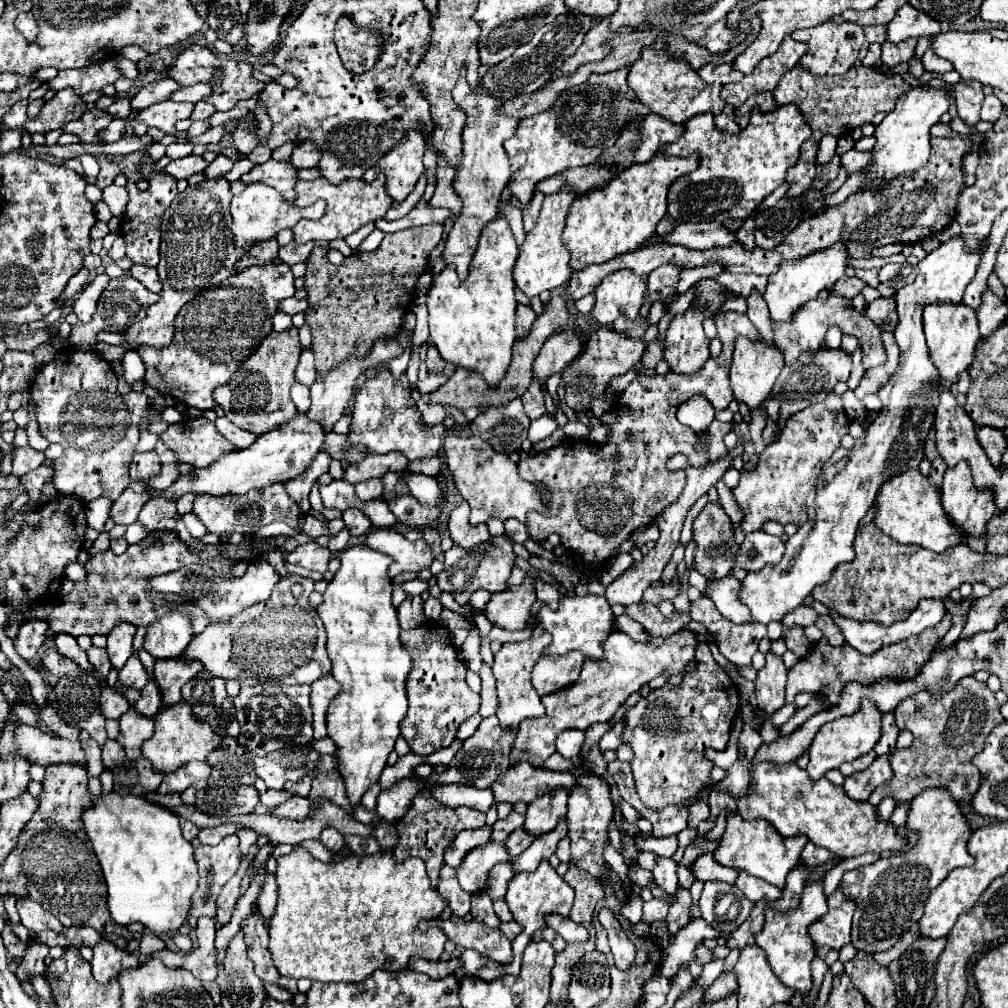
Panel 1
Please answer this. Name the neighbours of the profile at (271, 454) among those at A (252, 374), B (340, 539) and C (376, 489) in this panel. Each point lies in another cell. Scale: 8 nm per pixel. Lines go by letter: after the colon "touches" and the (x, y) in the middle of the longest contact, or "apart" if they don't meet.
A: touches (278, 427)
B: apart
C: apart

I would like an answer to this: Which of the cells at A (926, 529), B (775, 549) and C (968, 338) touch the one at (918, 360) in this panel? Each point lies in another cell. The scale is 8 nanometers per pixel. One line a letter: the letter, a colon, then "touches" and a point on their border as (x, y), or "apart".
A: touches (887, 480)
B: touches (775, 564)
C: touches (925, 336)

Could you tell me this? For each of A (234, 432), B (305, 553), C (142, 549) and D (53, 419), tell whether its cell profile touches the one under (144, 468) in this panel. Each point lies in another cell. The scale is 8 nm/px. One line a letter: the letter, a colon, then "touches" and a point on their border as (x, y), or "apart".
A: apart
B: apart
C: apart
D: touches (129, 466)

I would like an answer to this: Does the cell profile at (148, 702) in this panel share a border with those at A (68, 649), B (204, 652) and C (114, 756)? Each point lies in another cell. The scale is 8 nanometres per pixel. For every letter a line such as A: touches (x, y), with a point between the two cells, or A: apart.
A: apart
B: apart
C: apart

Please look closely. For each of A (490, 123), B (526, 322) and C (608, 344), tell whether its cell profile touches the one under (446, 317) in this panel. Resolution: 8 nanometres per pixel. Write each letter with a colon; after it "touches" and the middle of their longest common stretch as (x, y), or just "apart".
A: touches (472, 255)
B: touches (515, 320)
C: apart

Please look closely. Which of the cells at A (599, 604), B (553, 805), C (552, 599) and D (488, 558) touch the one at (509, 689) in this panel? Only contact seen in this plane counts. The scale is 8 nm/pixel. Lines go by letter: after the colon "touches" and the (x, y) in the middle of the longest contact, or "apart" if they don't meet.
A: touches (550, 643)
B: apart
C: apart
D: apart

